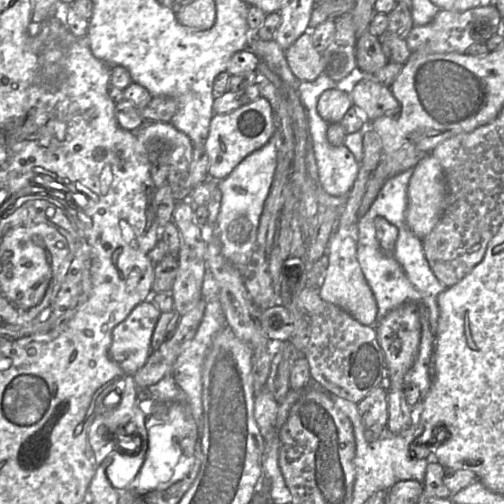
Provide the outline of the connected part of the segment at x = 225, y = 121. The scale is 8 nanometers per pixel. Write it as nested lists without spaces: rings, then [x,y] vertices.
[[[262,96],[231,112],[214,114],[203,143],[208,155],[208,179],[218,182],[227,177],[247,155],[265,145],[274,132],[274,112]]]

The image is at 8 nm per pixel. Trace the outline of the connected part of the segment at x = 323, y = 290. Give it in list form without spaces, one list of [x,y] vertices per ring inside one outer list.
[[[337,223],[336,229],[333,231],[328,241],[326,255],[328,257],[328,266],[325,269],[323,283],[319,288],[320,298],[325,303],[340,307],[361,324],[365,326],[373,326],[377,316],[377,302],[357,259],[357,225],[354,224],[350,226],[350,228],[338,228]]]

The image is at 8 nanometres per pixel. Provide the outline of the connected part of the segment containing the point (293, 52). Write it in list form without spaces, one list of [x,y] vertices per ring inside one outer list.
[[[310,31],[303,33],[285,50],[285,58],[299,81],[314,81],[323,73],[321,53],[313,46]]]

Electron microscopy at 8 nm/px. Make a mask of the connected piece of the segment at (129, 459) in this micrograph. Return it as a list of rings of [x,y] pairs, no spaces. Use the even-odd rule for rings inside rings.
[[[143,436],[139,437],[137,446],[142,444],[140,451],[137,454],[132,454],[123,448],[122,451],[114,450],[108,457],[108,463],[112,466],[108,469],[108,474],[113,485],[117,488],[124,488],[131,483],[145,461],[145,443]]]

